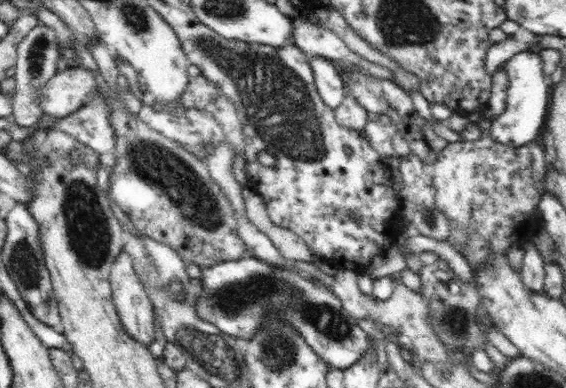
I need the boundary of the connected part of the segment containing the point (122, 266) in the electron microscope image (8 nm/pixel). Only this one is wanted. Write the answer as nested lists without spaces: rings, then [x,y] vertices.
[[[121,251],[121,253],[117,255],[109,281],[114,307],[116,308],[116,312],[118,312],[118,317],[120,318],[120,322],[122,322],[122,326],[124,326],[124,330],[126,330],[135,341],[142,343],[143,347],[148,348],[155,337],[152,302],[150,302],[147,291],[148,286],[138,279],[133,257],[126,251]]]

